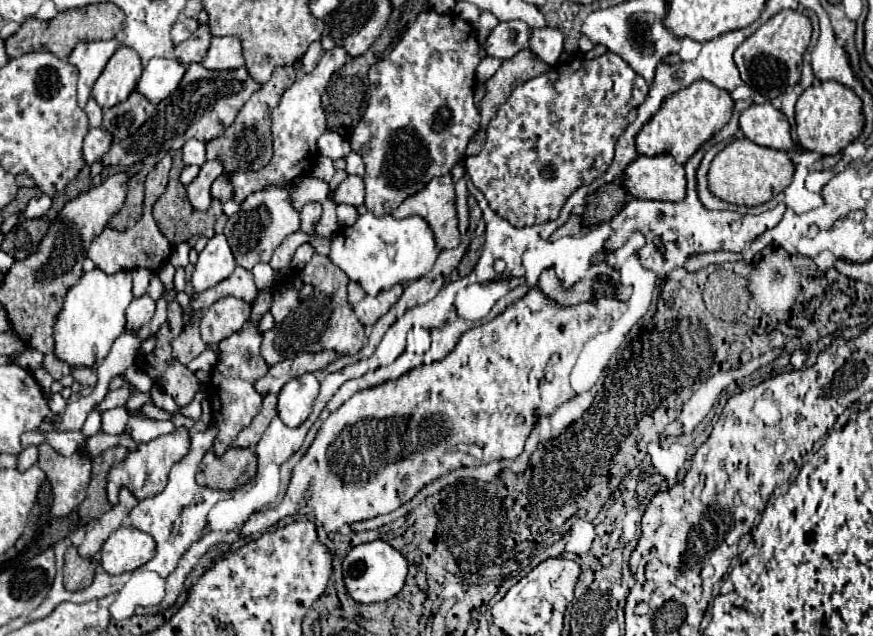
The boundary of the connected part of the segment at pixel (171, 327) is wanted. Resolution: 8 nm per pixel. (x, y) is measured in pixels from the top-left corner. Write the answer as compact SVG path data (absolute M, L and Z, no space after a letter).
M176 300L168 302L168 318L166 322L160 326L160 330L152 336L148 336L146 340L140 342L140 348L138 348L138 366L152 378L156 384L159 384L164 388L164 392L168 392L174 402L182 408L182 406L188 406L194 398L194 394L198 392L200 384L196 380L196 376L184 366L180 364L178 360L172 360L170 363L170 352L172 352L172 340L180 336L180 332L184 330L184 320L182 320L182 310L180 310L180 304Z

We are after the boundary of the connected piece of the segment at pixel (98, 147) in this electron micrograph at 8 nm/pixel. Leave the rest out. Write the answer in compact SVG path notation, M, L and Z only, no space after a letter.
M90 128L86 138L84 138L84 148L82 148L82 158L86 166L92 166L94 160L98 160L108 148L112 146L112 136L100 128Z

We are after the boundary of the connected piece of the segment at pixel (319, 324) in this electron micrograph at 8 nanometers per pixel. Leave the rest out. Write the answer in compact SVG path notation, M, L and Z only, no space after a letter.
M314 254L312 260L298 272L302 282L314 286L312 296L298 306L296 318L288 318L276 324L270 332L262 336L262 356L266 364L278 364L282 360L294 358L306 352L320 352L320 350L334 350L340 356L358 354L358 350L366 344L364 326L358 322L352 306L346 300L346 286L348 276L330 262L328 256Z

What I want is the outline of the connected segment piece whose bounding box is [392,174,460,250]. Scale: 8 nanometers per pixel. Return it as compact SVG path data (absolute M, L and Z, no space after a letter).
M452 176L434 178L424 190L406 198L394 212L392 218L420 216L428 222L438 250L456 248L460 244L458 220L454 208L454 184Z

